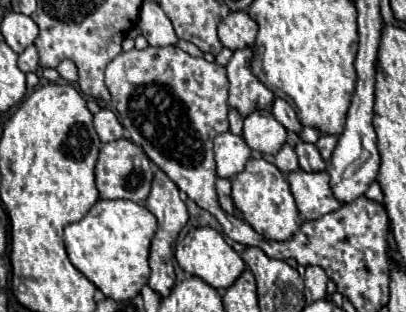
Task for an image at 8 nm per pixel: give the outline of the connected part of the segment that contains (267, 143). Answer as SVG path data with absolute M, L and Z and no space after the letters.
M256 109L248 117L244 117L242 139L250 149L274 155L282 143L286 143L286 129L282 123L270 117L270 111Z

